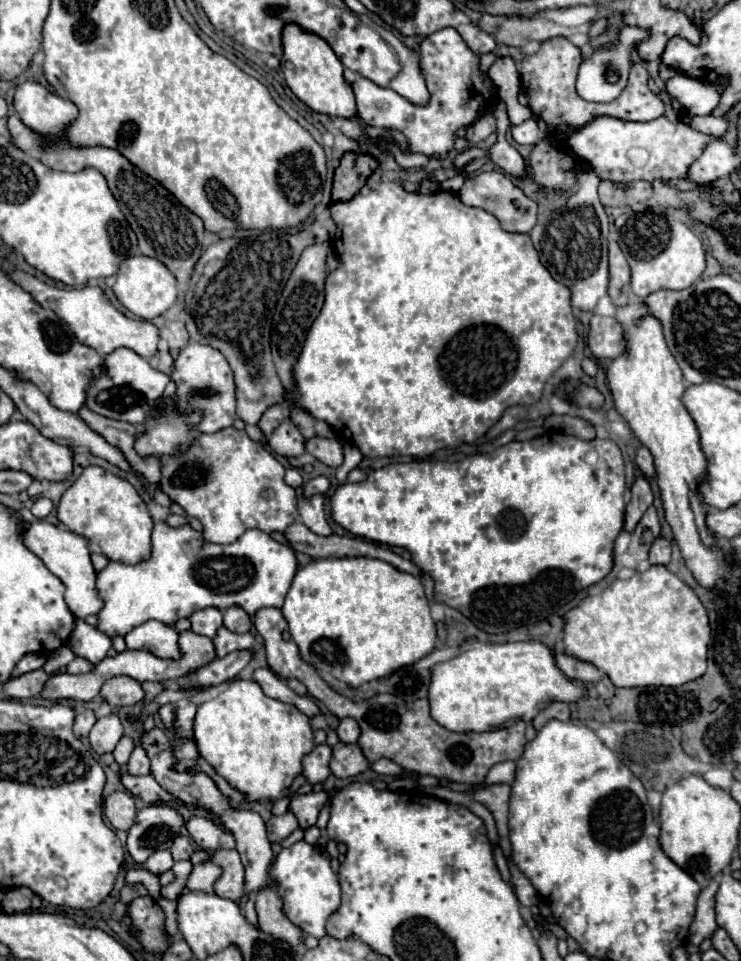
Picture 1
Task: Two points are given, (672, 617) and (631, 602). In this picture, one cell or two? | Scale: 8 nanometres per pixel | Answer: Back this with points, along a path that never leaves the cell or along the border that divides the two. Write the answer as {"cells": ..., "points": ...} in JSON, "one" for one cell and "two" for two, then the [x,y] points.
{"cells":"one","points":[[652,609]]}

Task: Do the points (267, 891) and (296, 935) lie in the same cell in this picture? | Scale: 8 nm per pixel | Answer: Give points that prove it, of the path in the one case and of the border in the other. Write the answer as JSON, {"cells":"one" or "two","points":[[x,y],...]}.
{"cells":"one","points":[[272,905]]}

